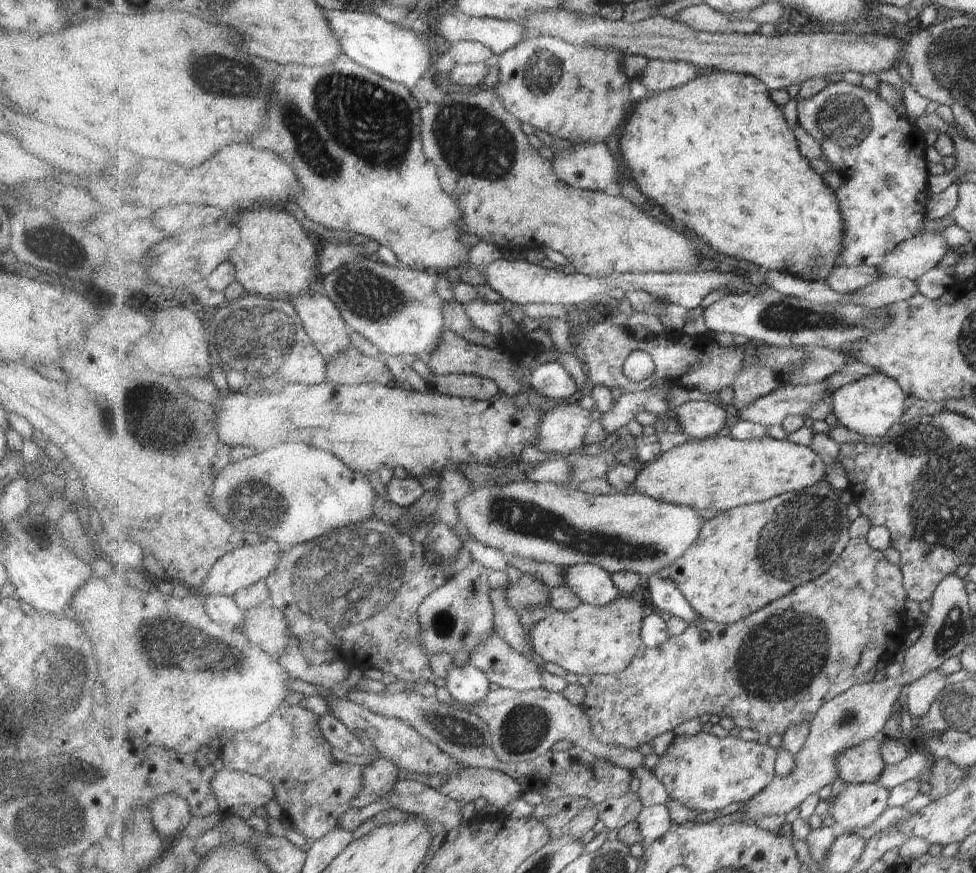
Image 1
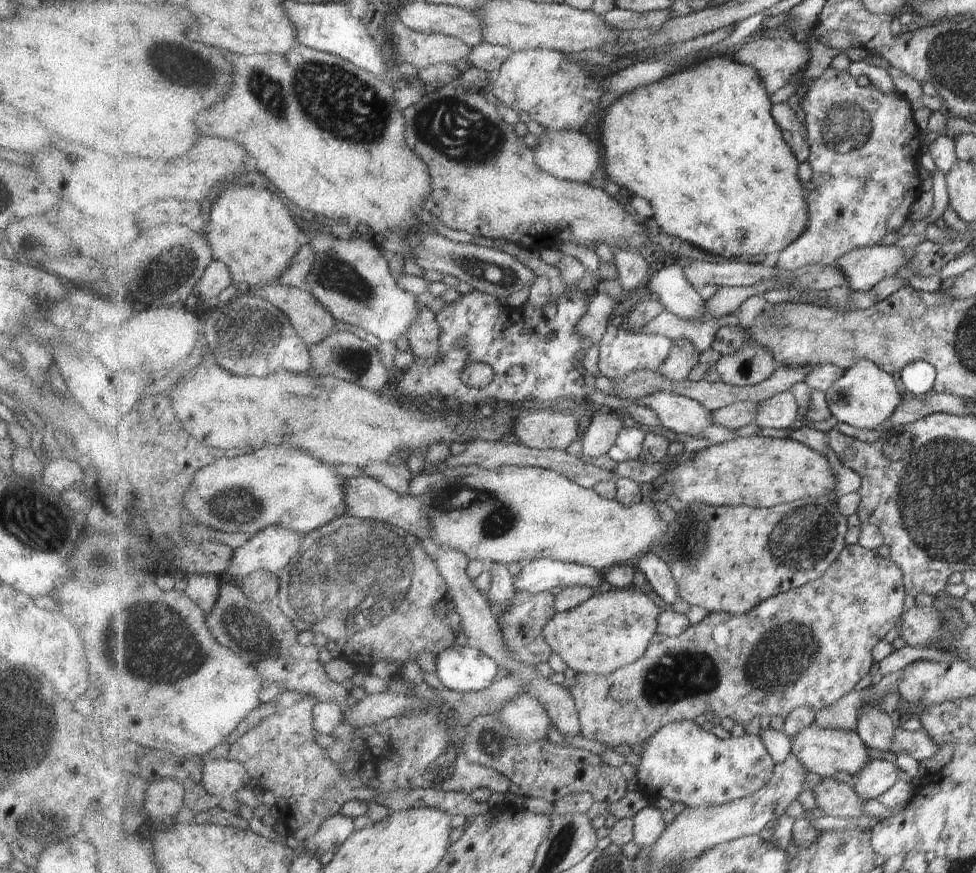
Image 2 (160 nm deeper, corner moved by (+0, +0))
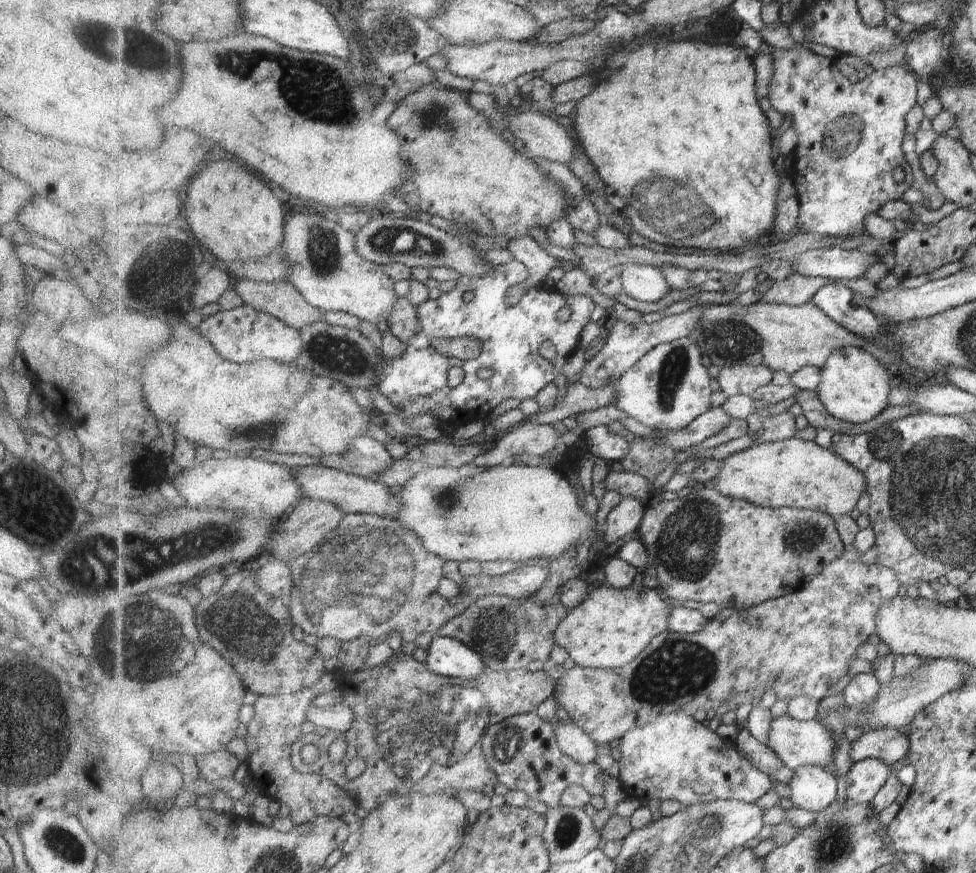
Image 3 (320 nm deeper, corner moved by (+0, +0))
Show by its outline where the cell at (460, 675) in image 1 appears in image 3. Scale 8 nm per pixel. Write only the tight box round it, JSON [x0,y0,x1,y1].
[428,636,489,679]

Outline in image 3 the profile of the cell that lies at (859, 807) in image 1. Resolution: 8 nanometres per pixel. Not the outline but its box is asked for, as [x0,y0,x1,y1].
[786,765,837,813]

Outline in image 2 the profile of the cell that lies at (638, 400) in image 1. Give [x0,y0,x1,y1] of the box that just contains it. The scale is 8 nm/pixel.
[582,413,625,458]

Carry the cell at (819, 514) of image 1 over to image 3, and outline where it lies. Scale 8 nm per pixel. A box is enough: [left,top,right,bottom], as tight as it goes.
[638,482,845,609]

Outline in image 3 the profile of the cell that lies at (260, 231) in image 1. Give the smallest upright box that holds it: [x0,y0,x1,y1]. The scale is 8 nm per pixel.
[185,160,285,261]

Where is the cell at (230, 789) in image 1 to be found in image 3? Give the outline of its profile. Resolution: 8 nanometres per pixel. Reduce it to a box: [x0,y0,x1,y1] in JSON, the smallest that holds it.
[196,748,242,784]

